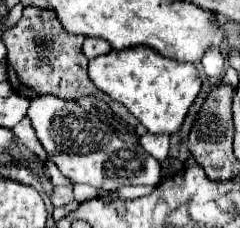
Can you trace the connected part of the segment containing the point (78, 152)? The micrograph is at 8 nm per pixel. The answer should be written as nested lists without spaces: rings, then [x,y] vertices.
[[[42,95],[30,101],[28,117],[36,129],[46,153],[54,159],[56,167],[72,183],[88,183],[102,191],[116,191],[122,185],[158,185],[160,183],[160,163],[142,149],[142,145],[130,145],[118,139],[118,135],[108,129],[98,117],[86,113],[74,101],[56,99],[52,95]]]

